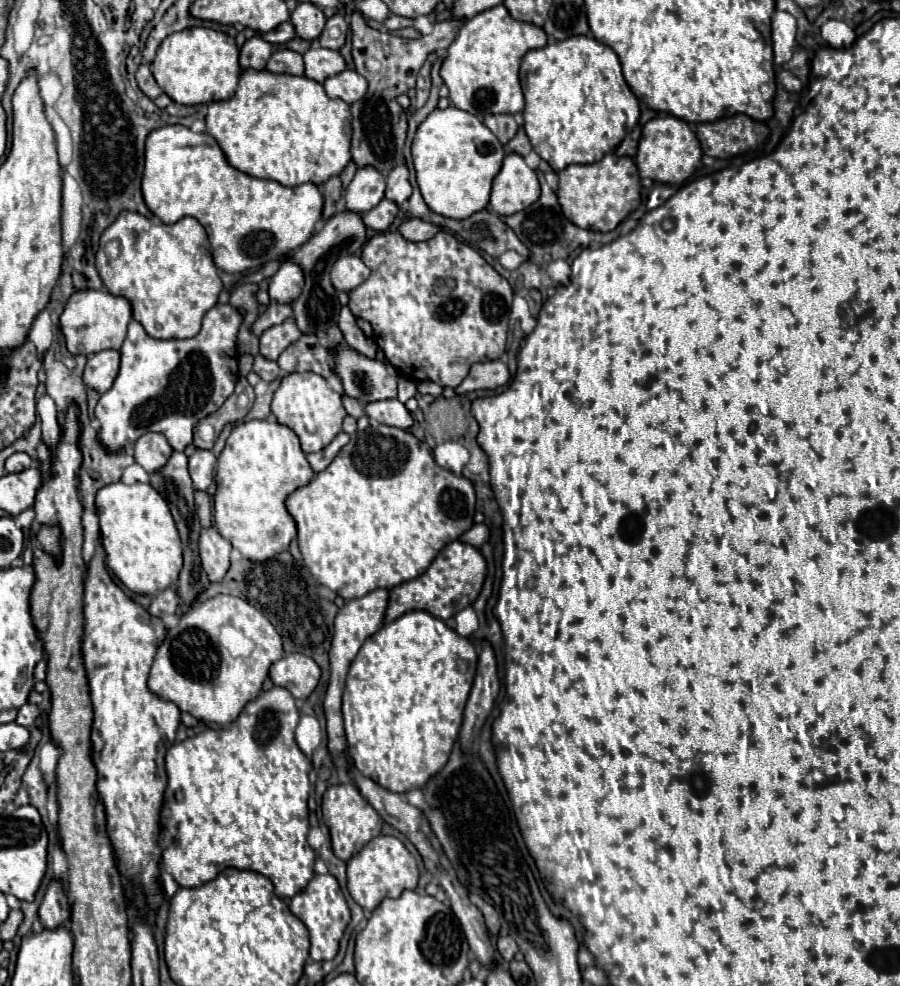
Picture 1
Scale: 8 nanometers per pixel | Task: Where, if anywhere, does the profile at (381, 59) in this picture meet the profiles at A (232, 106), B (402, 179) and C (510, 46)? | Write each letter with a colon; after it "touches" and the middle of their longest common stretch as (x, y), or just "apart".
A: touches (351, 132)
B: touches (393, 166)
C: touches (456, 35)

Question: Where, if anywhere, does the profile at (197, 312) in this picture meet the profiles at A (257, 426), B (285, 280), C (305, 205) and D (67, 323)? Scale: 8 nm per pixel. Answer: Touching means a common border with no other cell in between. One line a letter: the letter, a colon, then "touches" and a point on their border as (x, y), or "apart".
A: apart
B: apart
C: touches (204, 230)
D: touches (122, 296)

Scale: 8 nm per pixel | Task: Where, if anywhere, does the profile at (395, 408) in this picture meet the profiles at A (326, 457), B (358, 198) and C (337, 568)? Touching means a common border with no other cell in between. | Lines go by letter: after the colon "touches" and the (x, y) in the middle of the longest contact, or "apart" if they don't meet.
A: apart
B: apart
C: touches (390, 425)

